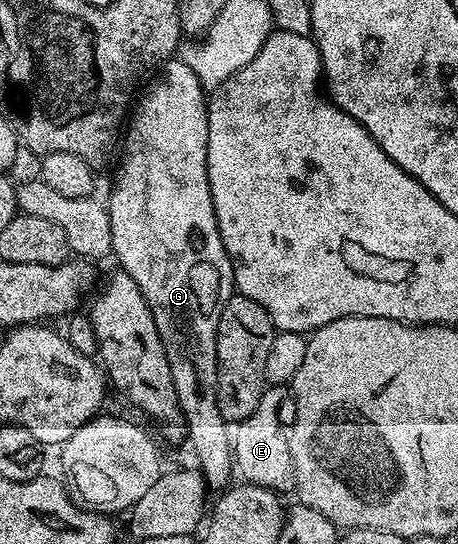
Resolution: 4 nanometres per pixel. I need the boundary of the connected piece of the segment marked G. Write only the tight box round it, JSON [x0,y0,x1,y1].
[107,59,235,491]

